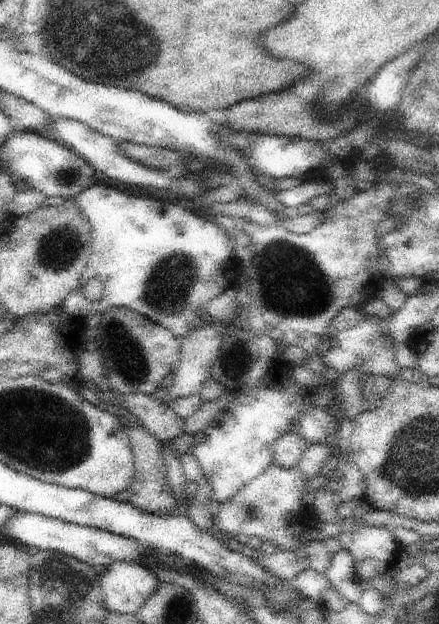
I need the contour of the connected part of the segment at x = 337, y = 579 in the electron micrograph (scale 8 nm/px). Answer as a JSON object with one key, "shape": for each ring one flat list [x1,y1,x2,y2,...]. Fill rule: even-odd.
{"shape":[[343,549,333,556,330,569,325,575,330,585,350,603,357,603,364,590,364,584,358,579,354,567,349,550]]}

